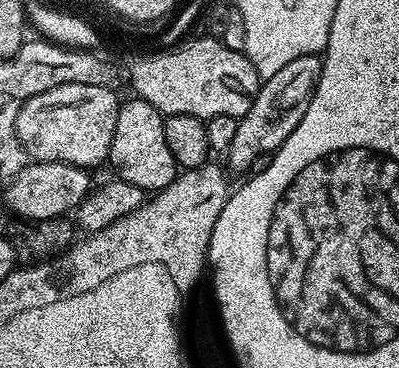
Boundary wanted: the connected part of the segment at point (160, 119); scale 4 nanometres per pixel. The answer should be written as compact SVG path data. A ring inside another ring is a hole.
M132 96L127 100L121 101L120 111L118 112L118 124L114 128L114 140L110 144L108 162L116 169L115 177L121 182L134 184L145 192L155 192L164 190L175 180L178 167L174 156L170 156L170 147L166 144L166 132L164 131L165 115L159 110L155 110L146 100Z

